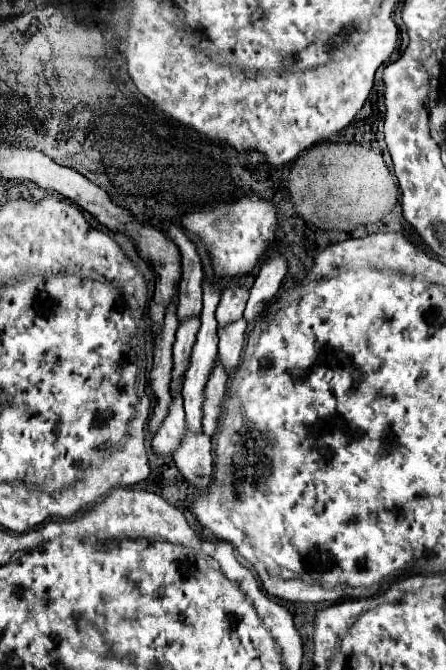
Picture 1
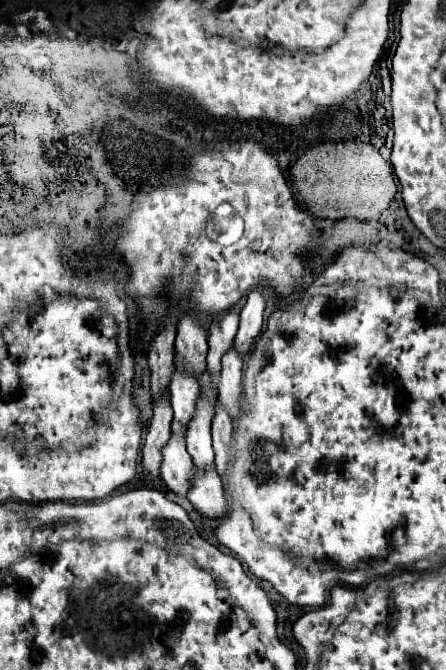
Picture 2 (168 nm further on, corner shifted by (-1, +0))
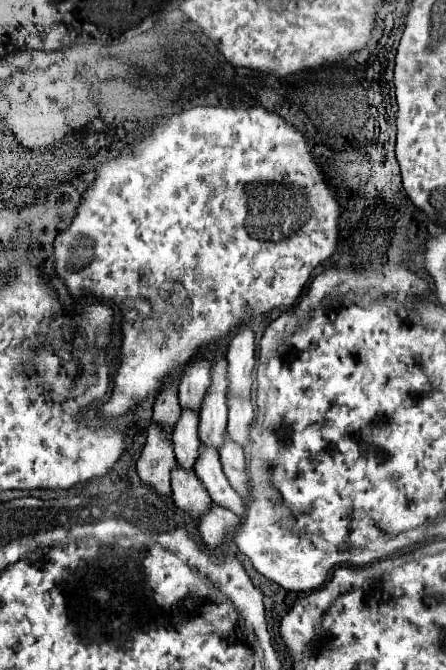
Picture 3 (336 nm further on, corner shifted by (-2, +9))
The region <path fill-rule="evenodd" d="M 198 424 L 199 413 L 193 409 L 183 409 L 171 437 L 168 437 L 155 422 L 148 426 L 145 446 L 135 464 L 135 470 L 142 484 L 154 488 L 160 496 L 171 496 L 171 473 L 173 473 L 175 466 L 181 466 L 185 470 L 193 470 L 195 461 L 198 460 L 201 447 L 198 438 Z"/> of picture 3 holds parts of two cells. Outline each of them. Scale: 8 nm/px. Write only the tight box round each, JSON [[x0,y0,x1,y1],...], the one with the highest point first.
[[170,409,201,470],[135,422,177,496]]

